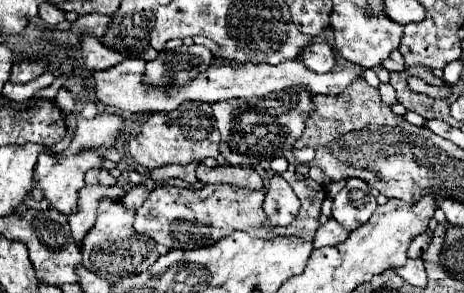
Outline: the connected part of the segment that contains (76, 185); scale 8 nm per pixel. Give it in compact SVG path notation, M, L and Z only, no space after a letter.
M82 115L78 117L76 133L72 139L72 145L58 153L58 157L42 153L38 157L36 169L34 169L34 187L38 187L48 201L50 209L60 211L62 215L72 215L76 211L76 199L78 199L78 189L84 185L84 173L92 167L102 167L102 157L96 153L96 147L112 147L116 143L116 137L124 131L122 129L122 117L118 115L96 115L94 119L84 119Z

